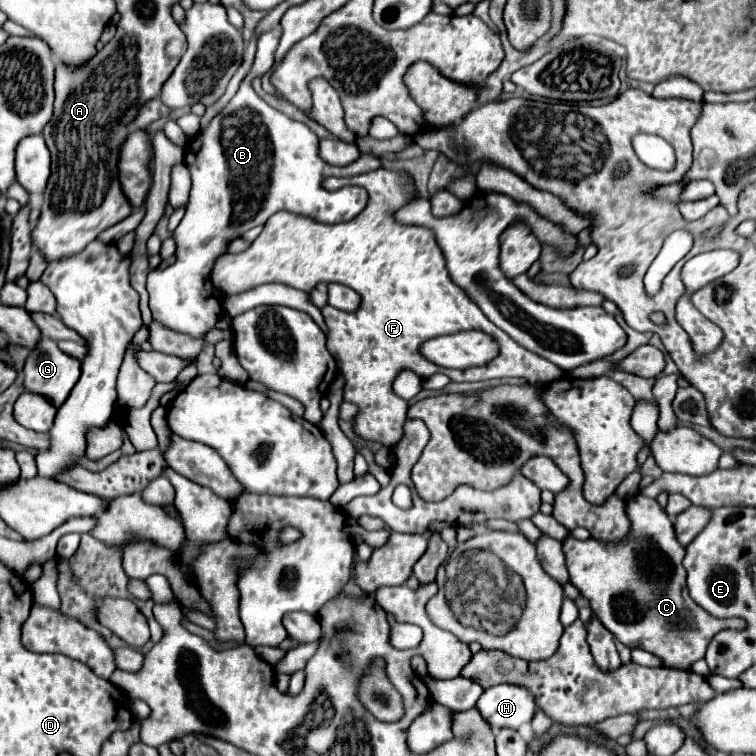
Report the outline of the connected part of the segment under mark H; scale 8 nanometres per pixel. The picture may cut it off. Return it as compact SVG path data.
M496 685L482 693L476 709L492 729L518 729L534 717L536 703L526 689L516 685Z

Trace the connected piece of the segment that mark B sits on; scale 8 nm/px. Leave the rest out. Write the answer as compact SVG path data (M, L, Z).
M280 27L260 35L254 65L240 83L238 93L204 131L188 141L184 149L184 163L192 177L192 189L186 215L174 231L178 261L168 269L150 271L146 289L150 295L152 319L174 333L182 333L192 339L200 339L222 315L224 297L214 289L210 271L212 261L226 253L228 241L256 225L264 225L268 217L278 211L290 211L330 225L350 221L364 209L366 191L362 187L328 191L322 185L324 179L330 175L362 175L380 167L378 159L366 153L344 167L324 163L318 157L318 137L310 127L272 109L254 93L250 81L270 71L280 37Z

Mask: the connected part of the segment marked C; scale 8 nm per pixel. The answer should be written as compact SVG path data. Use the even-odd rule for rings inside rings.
M636 495L628 499L626 515L630 519L630 533L620 541L598 541L592 537L586 541L578 541L572 535L564 539L562 545L566 555L566 567L570 573L570 583L580 589L580 593L588 599L594 615L624 645L628 645L630 649L646 649L658 655L668 667L688 669L690 663L696 663L704 657L712 635L726 628L742 630L746 627L746 622L740 618L717 619L692 601L686 589L686 569L682 567L684 547L678 543L674 527L656 499L646 495Z

